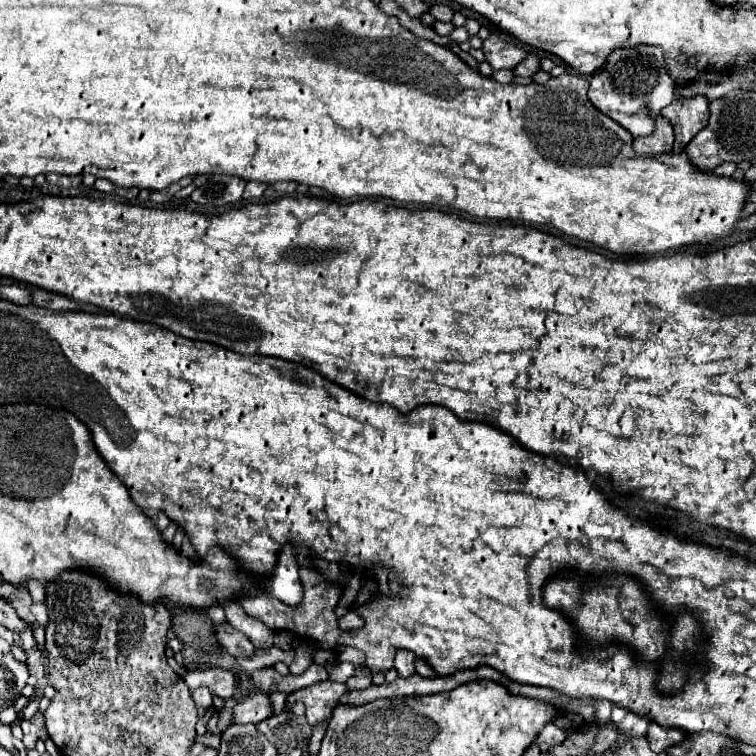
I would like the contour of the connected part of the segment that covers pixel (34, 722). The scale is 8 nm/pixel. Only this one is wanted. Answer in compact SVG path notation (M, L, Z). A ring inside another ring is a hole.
M40 713L30 721L22 719L20 727L24 731L24 739L22 741L24 741L26 749L36 749L36 741L38 739L48 739L48 733L46 733L46 727L44 727L44 717Z

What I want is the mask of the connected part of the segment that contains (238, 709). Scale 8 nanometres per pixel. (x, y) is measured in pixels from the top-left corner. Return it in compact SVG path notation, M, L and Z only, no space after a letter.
M250 693L248 697L240 699L234 707L234 725L246 725L246 723L260 723L262 719L268 719L272 715L268 695L264 693Z

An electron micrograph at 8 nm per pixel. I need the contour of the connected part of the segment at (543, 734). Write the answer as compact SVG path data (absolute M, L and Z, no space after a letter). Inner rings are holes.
M548 723L548 725L540 731L540 735L536 737L536 743L538 743L538 747L540 747L542 751L548 751L554 743L560 743L560 741L564 741L564 731L558 729L554 723Z

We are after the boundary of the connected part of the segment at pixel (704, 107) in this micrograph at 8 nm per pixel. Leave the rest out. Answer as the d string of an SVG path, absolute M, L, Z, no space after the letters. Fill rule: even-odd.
M704 95L694 97L678 97L672 105L662 109L662 117L666 117L676 133L674 141L674 153L682 153L684 147L690 143L690 139L706 127L706 121L710 119L708 111L710 101Z

